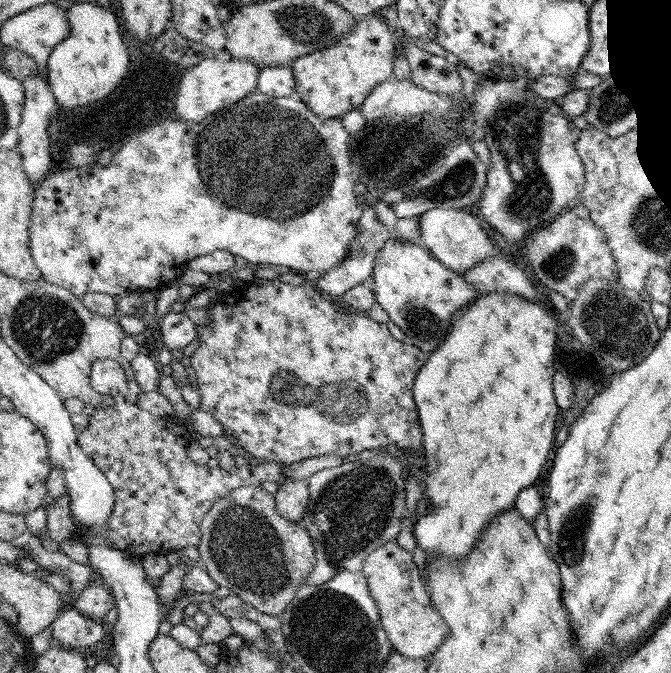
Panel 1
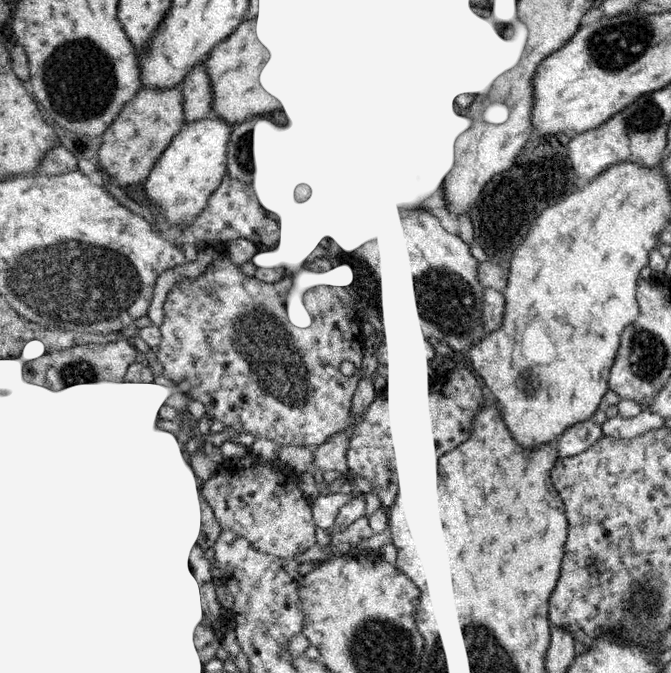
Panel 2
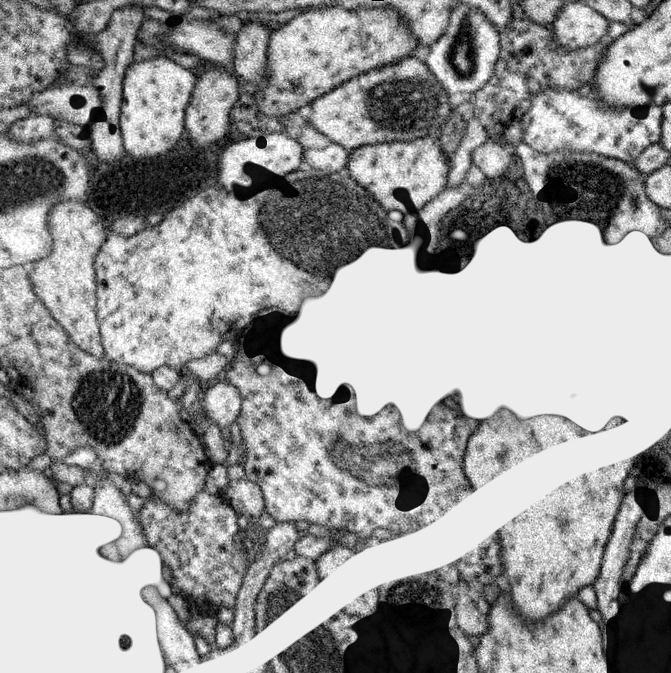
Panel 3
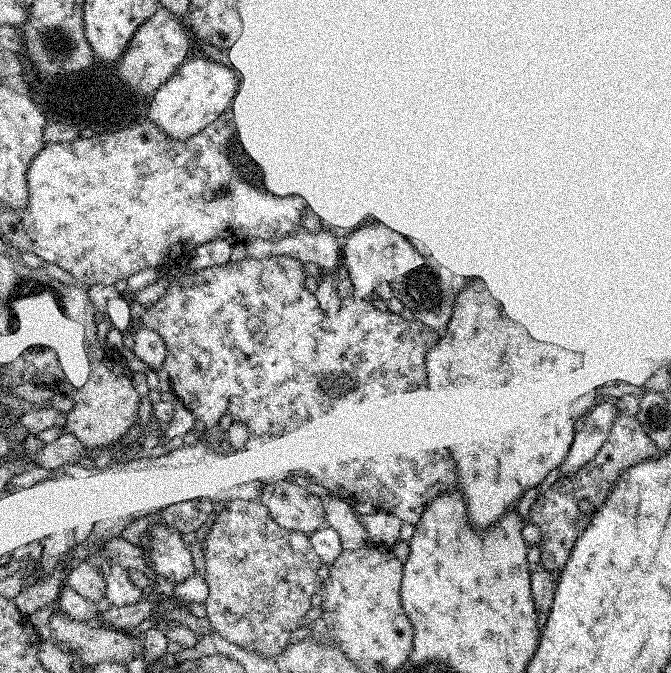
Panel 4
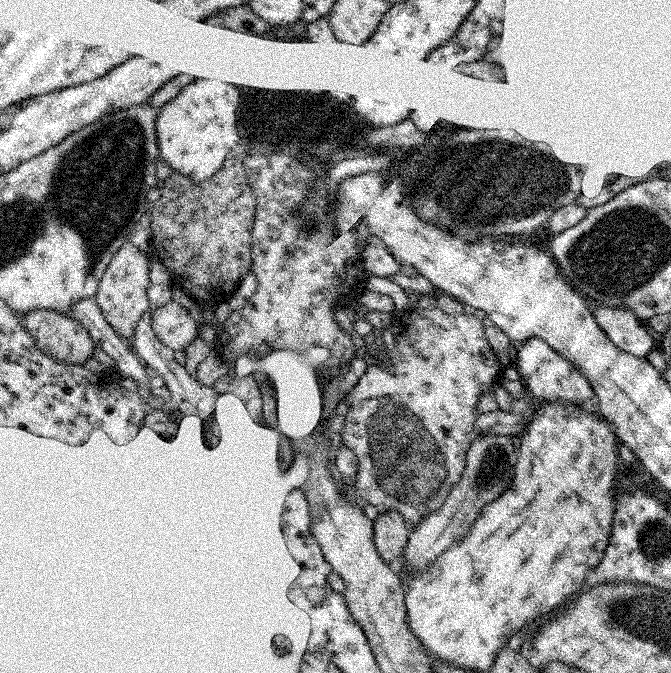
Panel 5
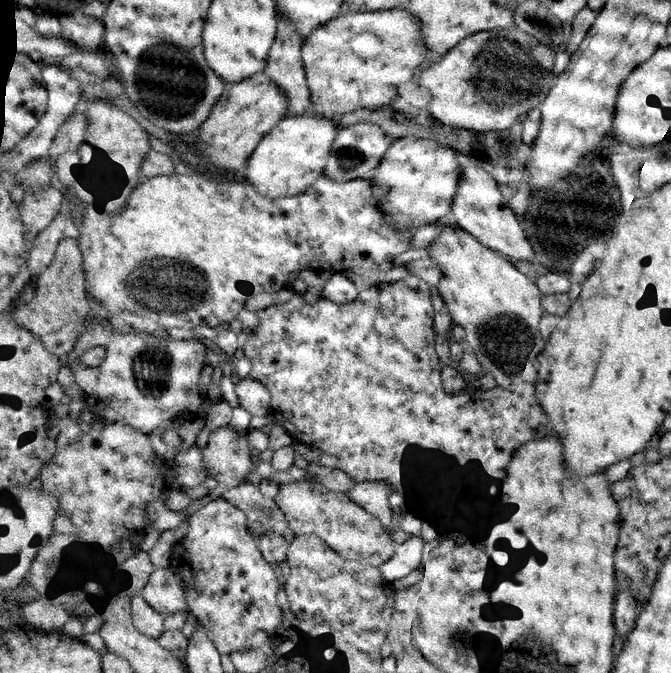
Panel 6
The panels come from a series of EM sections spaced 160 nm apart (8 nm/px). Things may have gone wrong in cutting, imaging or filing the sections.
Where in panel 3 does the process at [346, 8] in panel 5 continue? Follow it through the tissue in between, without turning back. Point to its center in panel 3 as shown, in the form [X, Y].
[399, 102]

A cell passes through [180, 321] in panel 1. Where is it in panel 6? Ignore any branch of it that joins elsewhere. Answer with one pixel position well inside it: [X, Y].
[255, 400]

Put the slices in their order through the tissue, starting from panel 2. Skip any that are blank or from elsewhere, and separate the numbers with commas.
2, 6, 4, 3, 1, 5

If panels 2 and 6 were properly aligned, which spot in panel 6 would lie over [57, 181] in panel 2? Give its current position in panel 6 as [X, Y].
[144, 184]

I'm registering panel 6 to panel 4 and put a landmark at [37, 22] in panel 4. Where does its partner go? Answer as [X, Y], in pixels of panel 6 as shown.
[149, 57]

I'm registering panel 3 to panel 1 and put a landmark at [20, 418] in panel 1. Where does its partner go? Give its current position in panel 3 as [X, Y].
[78, 486]

